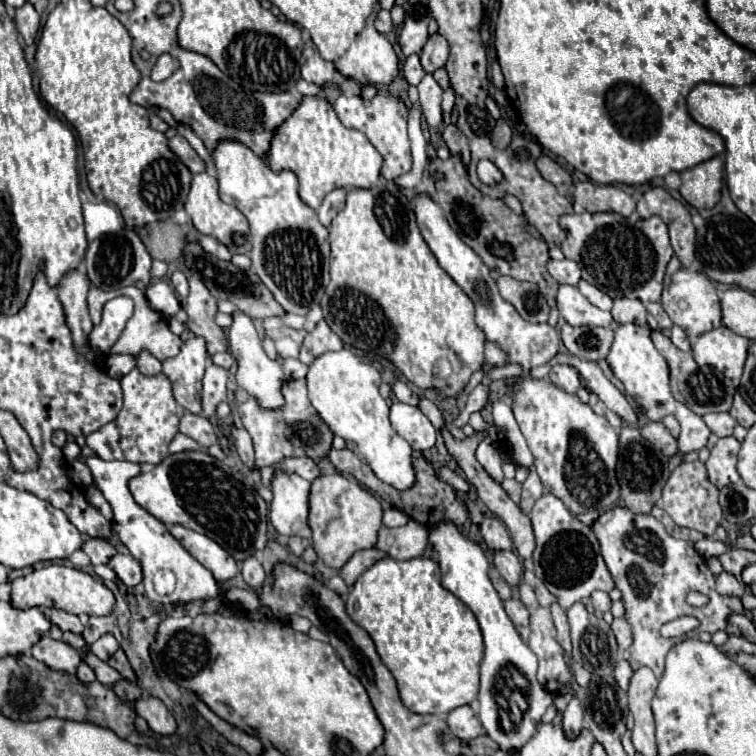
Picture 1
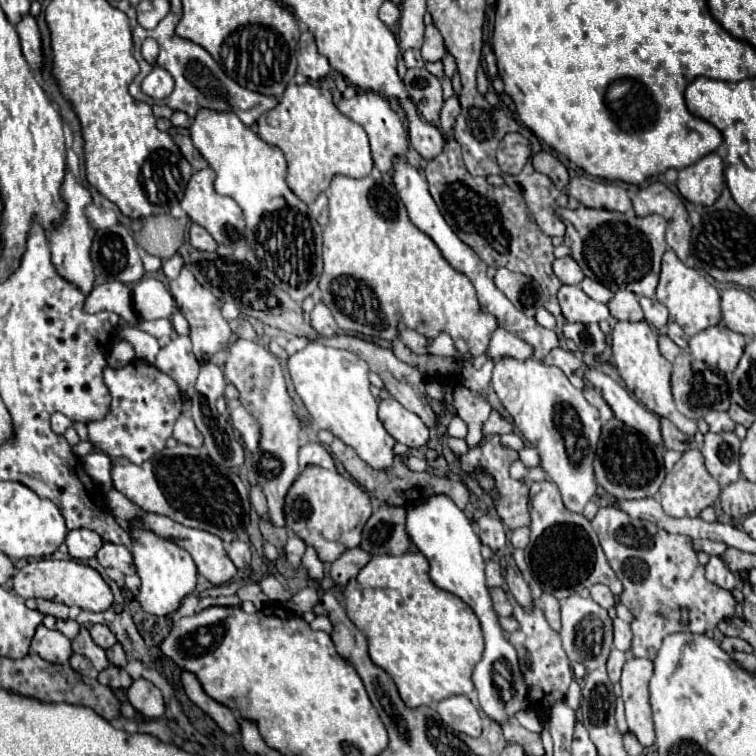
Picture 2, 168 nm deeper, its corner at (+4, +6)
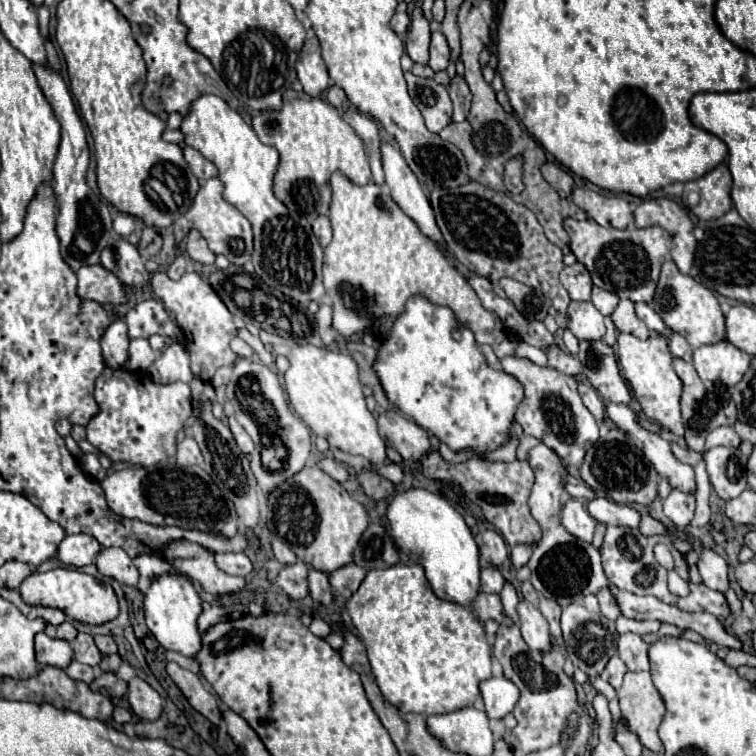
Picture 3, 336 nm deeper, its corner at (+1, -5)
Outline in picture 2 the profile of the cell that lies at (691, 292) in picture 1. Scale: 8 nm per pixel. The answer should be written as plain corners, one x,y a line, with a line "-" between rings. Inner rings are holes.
667,250
663,256
661,278
655,292
655,298
667,306
671,320
675,320
683,332
691,338
697,332
719,324
721,320
721,306
719,306
719,292
713,284
709,284
695,268
687,268
673,250

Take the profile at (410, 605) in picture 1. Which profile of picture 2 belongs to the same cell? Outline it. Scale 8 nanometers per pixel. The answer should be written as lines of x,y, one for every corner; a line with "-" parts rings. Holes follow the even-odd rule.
405,552
401,556
373,556
365,568
361,568
361,572
357,574
355,578
355,588
345,588
343,592
345,596
345,606
347,606
347,616
351,618
351,622
367,636
367,642
369,642
369,656
373,660
375,666
383,668
395,682
397,690
399,690
399,696
401,700
405,702
405,706
409,708
417,708
417,706
435,706
437,702
449,698
449,696
455,696
455,694
469,694
473,690
473,682
471,682
471,672
475,668
475,664
481,660
483,656
483,634
481,634
481,626
479,626
479,620
475,616
475,612
461,600
457,598
455,594
451,592
445,592
441,588
437,588
431,578
429,578
429,562
427,558
421,554
421,552

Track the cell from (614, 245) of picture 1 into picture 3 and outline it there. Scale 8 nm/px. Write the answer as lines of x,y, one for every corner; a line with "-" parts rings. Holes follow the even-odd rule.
564,219
564,229
570,235
572,253
588,269
594,285
606,291
614,291
620,299
630,299
634,303
652,301
660,275
660,265
670,253
670,235
662,227
614,229
602,227
592,219

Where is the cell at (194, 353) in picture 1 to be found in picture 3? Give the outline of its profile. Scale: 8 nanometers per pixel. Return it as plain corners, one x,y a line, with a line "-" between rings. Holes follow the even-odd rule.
180,343
168,345
168,349
148,367
148,373
156,383
190,383
194,379
194,373
190,371
190,355

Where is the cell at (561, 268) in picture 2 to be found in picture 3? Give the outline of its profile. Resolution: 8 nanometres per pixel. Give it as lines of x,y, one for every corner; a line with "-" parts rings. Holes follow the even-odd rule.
574,263
572,267
564,267
560,273
560,283
568,291
570,299
574,301
590,301
590,289
592,289
592,279
582,263

